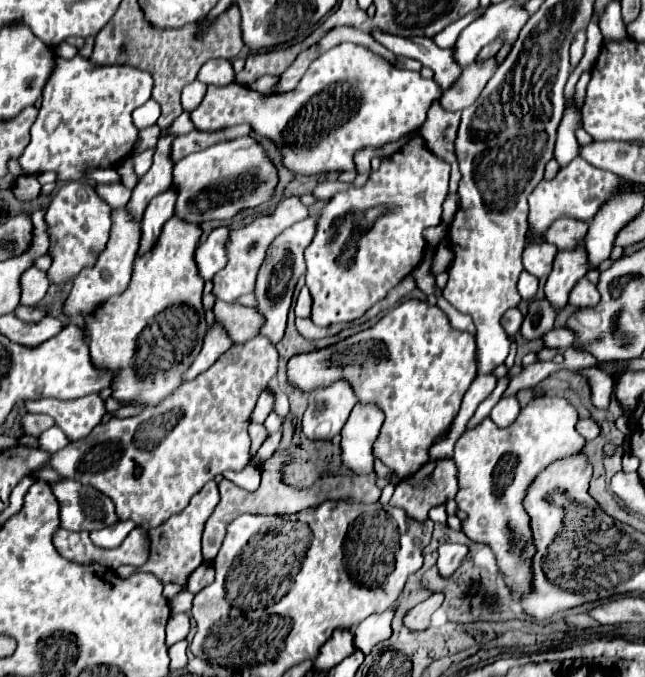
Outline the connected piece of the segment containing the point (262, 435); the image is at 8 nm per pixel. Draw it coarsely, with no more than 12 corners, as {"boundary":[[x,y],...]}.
{"boundary":[[250,423],[248,435],[252,439],[250,457],[256,455],[266,441],[264,425]]}

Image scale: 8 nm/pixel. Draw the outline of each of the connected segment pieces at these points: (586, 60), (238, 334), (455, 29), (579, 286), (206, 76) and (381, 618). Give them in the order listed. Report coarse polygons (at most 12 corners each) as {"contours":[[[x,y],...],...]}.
{"contours":[[[593,9],[586,29],[584,55],[564,88],[565,105],[571,102],[580,76],[594,67],[603,37]],[[216,301],[214,315],[234,343],[256,337],[254,307]],[[486,9],[476,10],[452,23],[434,37],[438,47],[452,47],[460,31],[479,18]],[[586,277],[572,287],[568,303],[574,307],[592,307],[600,293]],[[210,59],[198,73],[206,85],[234,83],[228,59]],[[394,611],[374,613],[354,629],[354,645],[368,655],[392,635]]]}

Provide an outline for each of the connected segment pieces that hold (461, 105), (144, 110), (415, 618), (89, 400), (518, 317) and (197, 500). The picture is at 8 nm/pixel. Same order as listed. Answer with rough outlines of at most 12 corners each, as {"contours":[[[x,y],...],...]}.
{"contours":[[[496,59],[464,67],[440,105],[462,111],[494,75]],[[148,99],[132,115],[136,129],[154,125],[160,117],[160,105]],[[432,593],[418,603],[406,617],[404,625],[424,631],[432,613],[442,605],[444,595]],[[100,395],[74,401],[32,399],[28,413],[46,413],[76,441],[102,421]],[[518,307],[508,309],[500,319],[508,335],[520,329],[522,313]],[[216,481],[148,533],[138,571],[186,585],[202,565],[204,523],[218,505]]]}

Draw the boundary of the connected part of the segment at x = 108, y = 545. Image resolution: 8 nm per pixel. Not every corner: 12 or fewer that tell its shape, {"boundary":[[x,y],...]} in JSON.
{"boundary":[[118,521],[92,531],[94,545],[118,547],[136,523]]}

